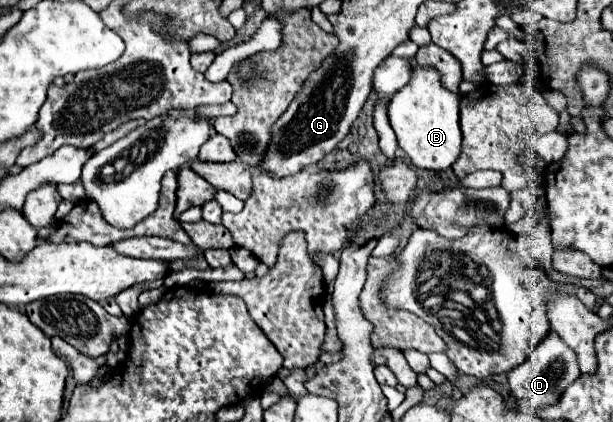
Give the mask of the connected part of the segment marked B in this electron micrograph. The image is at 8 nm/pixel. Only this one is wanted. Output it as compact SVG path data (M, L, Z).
M415 64L411 82L393 94L389 102L389 122L397 134L399 148L415 168L443 172L449 170L461 154L459 96L441 86L439 74L433 68Z

